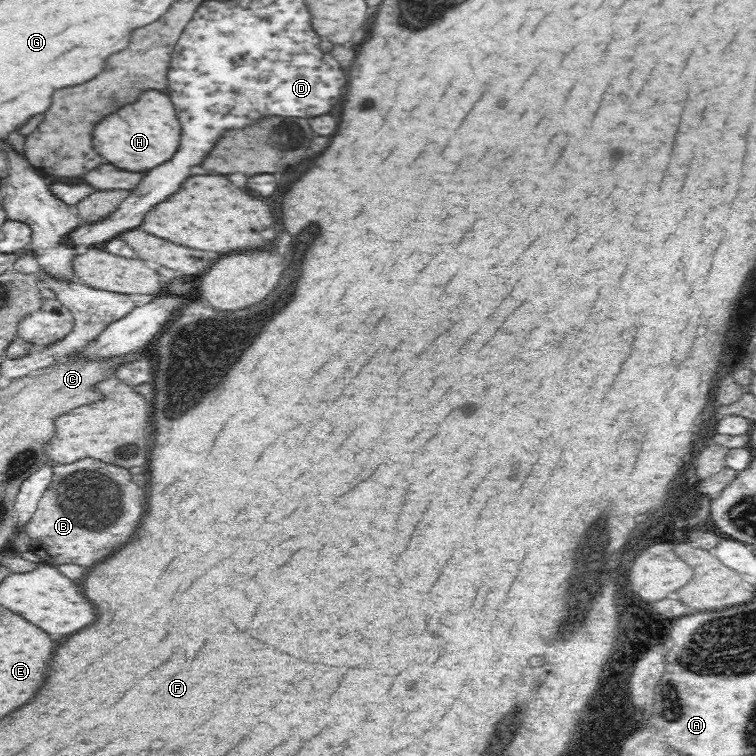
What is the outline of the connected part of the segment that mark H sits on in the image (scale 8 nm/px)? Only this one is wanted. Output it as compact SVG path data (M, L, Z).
M148 92L138 108L128 108L114 116L112 122L98 124L94 130L94 146L104 160L128 172L148 172L164 164L178 148L178 124L174 120L174 108L170 108L170 98L162 92Z

